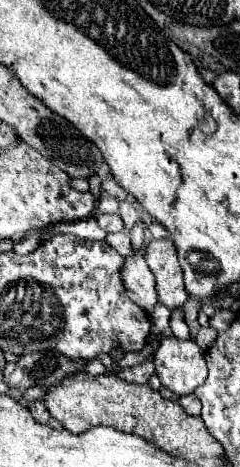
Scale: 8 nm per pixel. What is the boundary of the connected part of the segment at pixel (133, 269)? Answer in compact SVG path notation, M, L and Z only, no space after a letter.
M135 252L133 258L125 260L121 278L123 278L129 298L137 306L141 306L147 314L151 314L155 304L159 302L159 298L157 298L157 292L153 286L153 272L149 270L149 266L145 266L145 258L141 252Z

